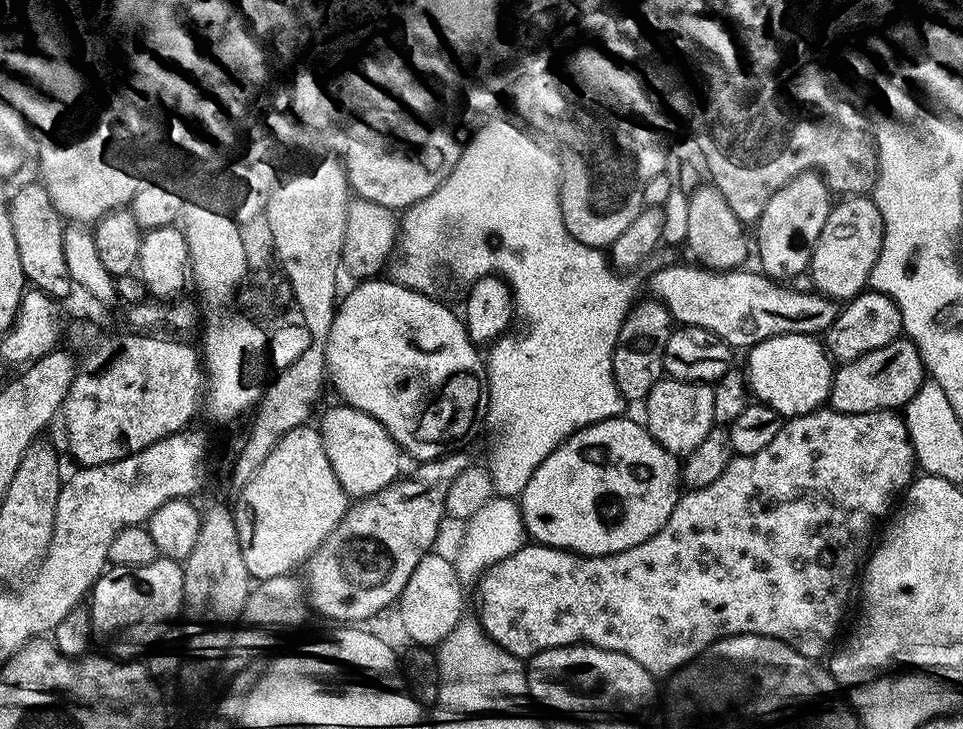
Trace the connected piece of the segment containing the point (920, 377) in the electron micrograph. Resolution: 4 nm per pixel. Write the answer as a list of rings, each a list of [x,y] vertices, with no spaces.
[[[901,338],[854,358],[849,364],[840,364],[832,377],[831,411],[842,414],[866,414],[881,410],[900,410],[918,394],[926,382],[924,363],[913,340]]]

